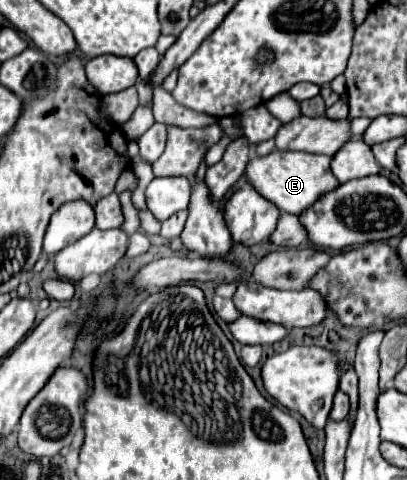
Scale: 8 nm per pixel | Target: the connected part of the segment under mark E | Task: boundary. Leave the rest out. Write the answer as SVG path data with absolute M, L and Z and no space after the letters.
M275 148L267 156L253 156L245 168L245 178L263 198L273 202L281 212L301 214L319 196L339 186L337 178L329 168L329 162L331 156L317 156L309 152L289 152Z

